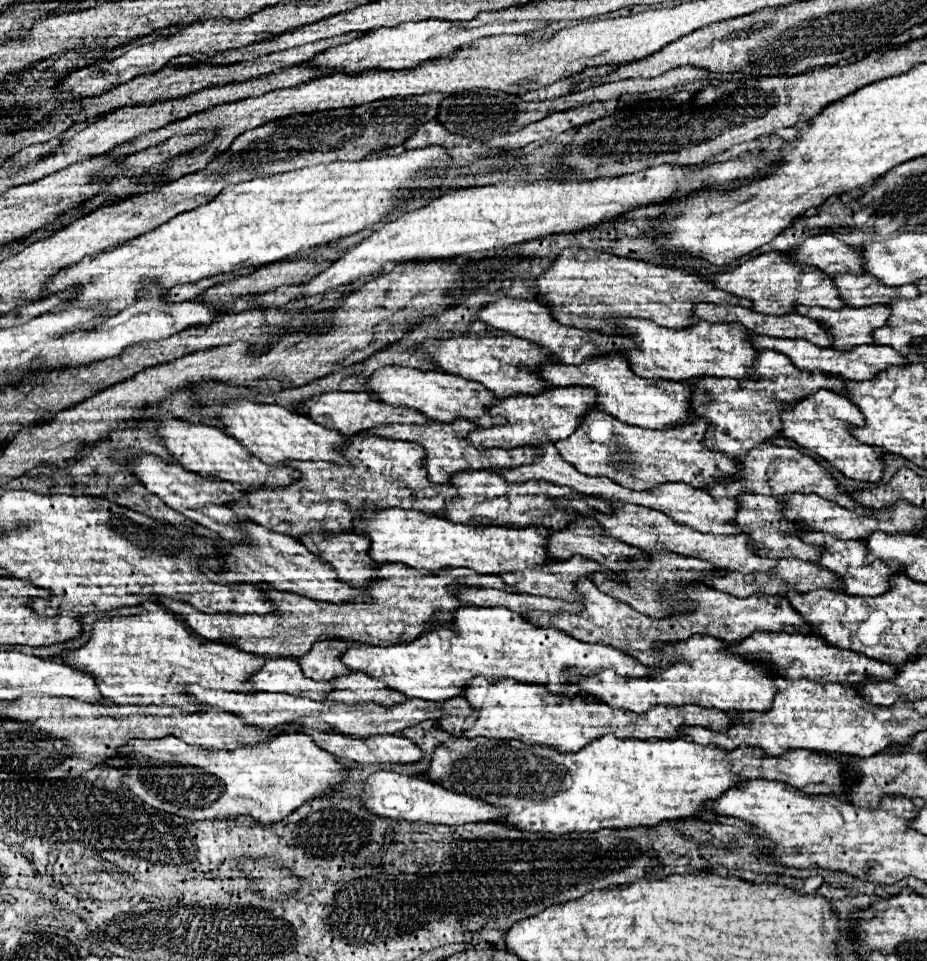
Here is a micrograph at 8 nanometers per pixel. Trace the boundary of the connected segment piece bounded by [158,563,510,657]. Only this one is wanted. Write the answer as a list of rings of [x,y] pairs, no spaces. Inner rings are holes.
[[[382,563],[376,567],[380,571],[378,579],[368,583],[366,593],[370,593],[372,601],[358,603],[326,603],[326,601],[310,601],[308,597],[296,593],[280,593],[272,591],[270,585],[258,585],[266,599],[276,607],[278,613],[266,615],[238,615],[238,613],[202,613],[184,601],[158,601],[164,609],[180,615],[184,623],[188,623],[202,639],[206,641],[222,641],[224,645],[234,645],[242,651],[254,655],[270,655],[270,657],[302,657],[310,651],[310,645],[322,639],[346,639],[360,641],[370,645],[394,645],[398,641],[410,641],[424,633],[428,627],[436,625],[438,619],[448,619],[454,609],[460,607],[454,593],[446,587],[460,577],[462,583],[474,587],[496,587],[510,589],[502,583],[500,577],[478,575],[470,569],[450,569],[440,573],[426,573],[418,569],[410,569],[408,565],[390,565]]]

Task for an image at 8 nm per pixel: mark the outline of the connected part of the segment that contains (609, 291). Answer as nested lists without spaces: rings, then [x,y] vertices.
[[[580,247],[564,249],[552,265],[534,279],[534,283],[536,299],[552,311],[552,317],[558,323],[594,329],[600,333],[614,333],[614,323],[608,321],[614,315],[644,317],[652,319],[660,327],[684,329],[694,323],[692,303],[706,301],[750,307],[748,299],[720,291],[700,275]]]

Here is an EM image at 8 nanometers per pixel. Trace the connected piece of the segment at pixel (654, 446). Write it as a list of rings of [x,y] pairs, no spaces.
[[[592,409],[590,413],[586,413],[586,417],[582,417],[574,435],[554,445],[560,457],[574,465],[580,473],[592,477],[608,477],[626,489],[644,491],[668,481],[702,487],[718,479],[732,477],[738,471],[734,459],[728,459],[726,455],[710,451],[702,445],[706,425],[706,419],[698,417],[686,425],[666,429],[642,429],[636,425],[626,425],[604,411]]]

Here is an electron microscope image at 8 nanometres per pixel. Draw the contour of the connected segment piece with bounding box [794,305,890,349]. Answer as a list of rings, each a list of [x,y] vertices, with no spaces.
[[[872,305],[862,309],[822,309],[822,307],[794,307],[798,315],[806,315],[826,327],[834,349],[850,349],[854,345],[872,343],[872,331],[886,325],[890,309],[886,305]]]

